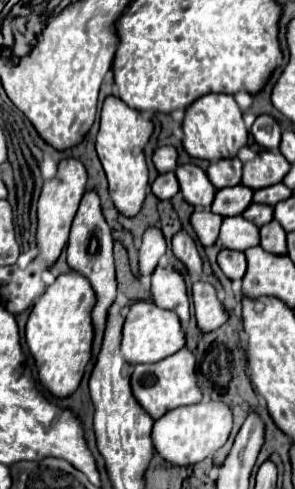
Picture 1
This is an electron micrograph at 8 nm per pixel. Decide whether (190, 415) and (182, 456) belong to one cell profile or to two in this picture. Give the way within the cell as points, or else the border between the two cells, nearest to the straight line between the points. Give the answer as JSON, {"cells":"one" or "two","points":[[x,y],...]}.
{"cells":"one","points":[[189,436]]}

